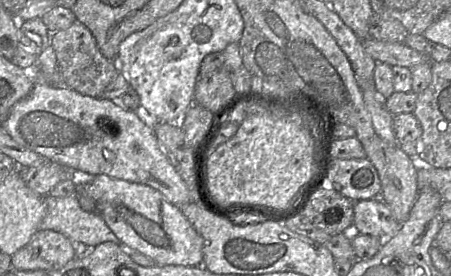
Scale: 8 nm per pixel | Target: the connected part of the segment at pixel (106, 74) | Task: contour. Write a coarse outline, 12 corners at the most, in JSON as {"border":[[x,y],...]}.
{"border":[[81,22],[51,34],[61,84],[102,97],[119,71]]}

